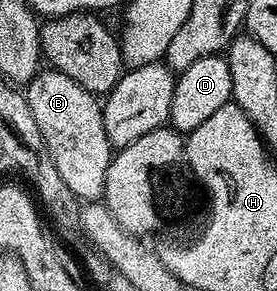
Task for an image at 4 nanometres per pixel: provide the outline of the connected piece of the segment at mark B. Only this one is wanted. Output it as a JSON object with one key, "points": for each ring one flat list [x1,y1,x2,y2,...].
{"points":[[54,68,40,69,34,80,27,83,25,95,41,130,45,148,62,180,79,200,102,199,113,147,109,144,109,136,105,136,100,99]]}

